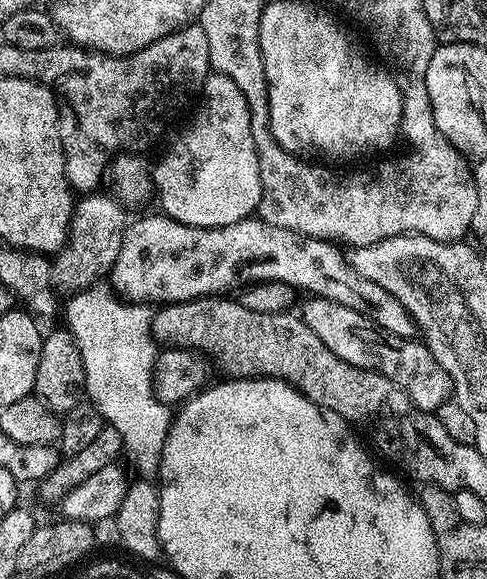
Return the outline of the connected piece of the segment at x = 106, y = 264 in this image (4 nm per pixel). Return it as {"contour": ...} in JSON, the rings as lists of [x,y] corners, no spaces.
{"contour":[[[91,192],[75,201],[66,244],[53,255],[50,268],[54,281],[53,289],[58,292],[63,290],[66,296],[73,296],[79,290],[95,285],[99,281],[98,273],[102,273],[102,276],[109,275],[116,256],[120,256],[120,244],[126,235],[128,214],[113,196],[103,194]]]}

